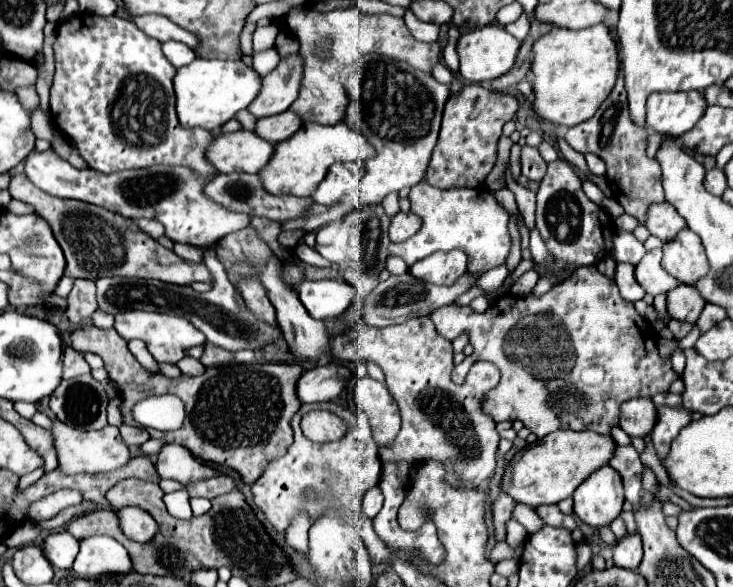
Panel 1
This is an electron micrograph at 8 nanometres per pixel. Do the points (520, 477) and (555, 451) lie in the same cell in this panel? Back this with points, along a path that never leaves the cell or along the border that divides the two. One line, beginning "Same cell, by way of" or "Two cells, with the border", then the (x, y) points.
Same cell, by way of (535, 461)

